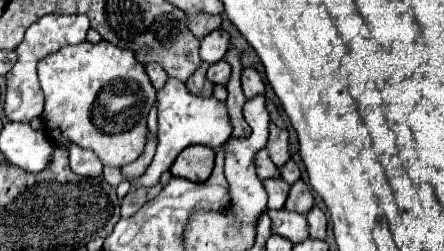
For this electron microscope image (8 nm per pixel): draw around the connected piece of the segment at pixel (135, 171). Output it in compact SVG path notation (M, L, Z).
M147 134L147 146L145 146L145 152L135 160L135 162L131 162L131 164L127 164L127 166L123 166L121 168L121 174L125 176L125 178L129 178L129 180L133 180L133 178L139 178L145 170L147 170L147 166L151 164L151 158L153 158L153 154L155 154L155 146L157 146L157 142Z

